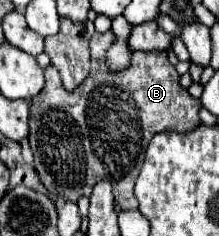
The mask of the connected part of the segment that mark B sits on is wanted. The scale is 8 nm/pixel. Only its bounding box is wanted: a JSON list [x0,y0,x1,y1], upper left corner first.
[29,29,201,209]

